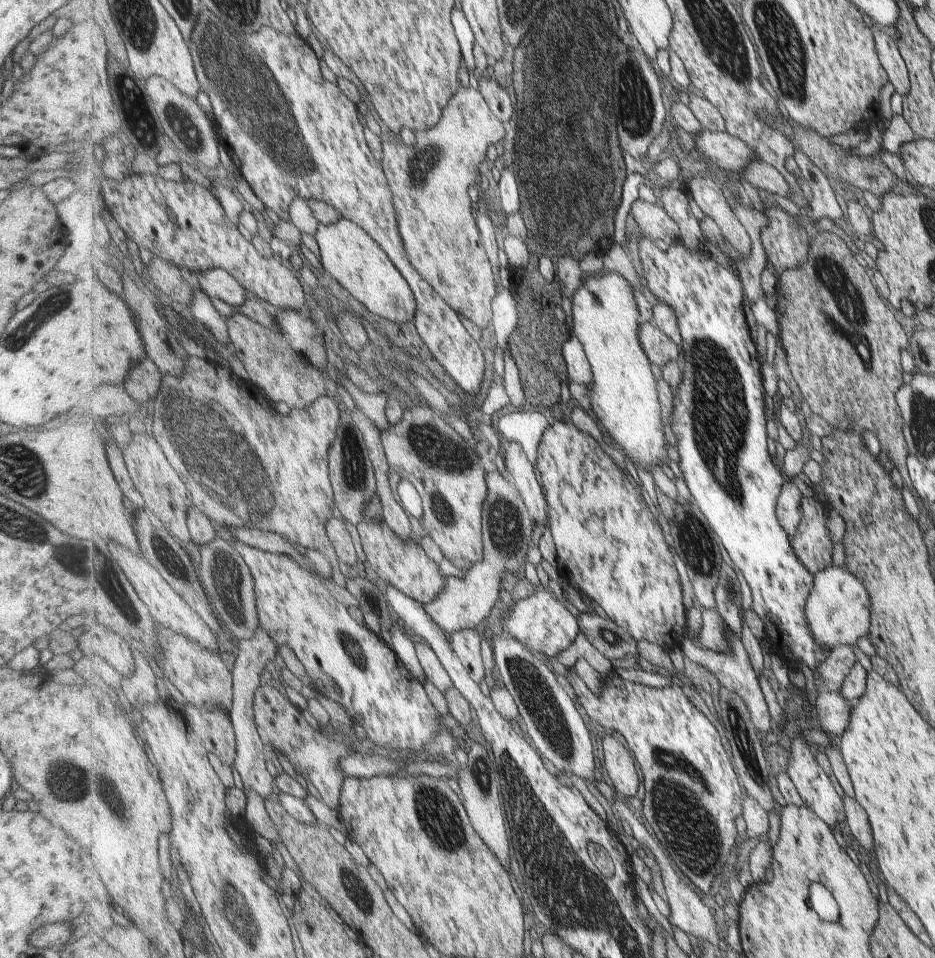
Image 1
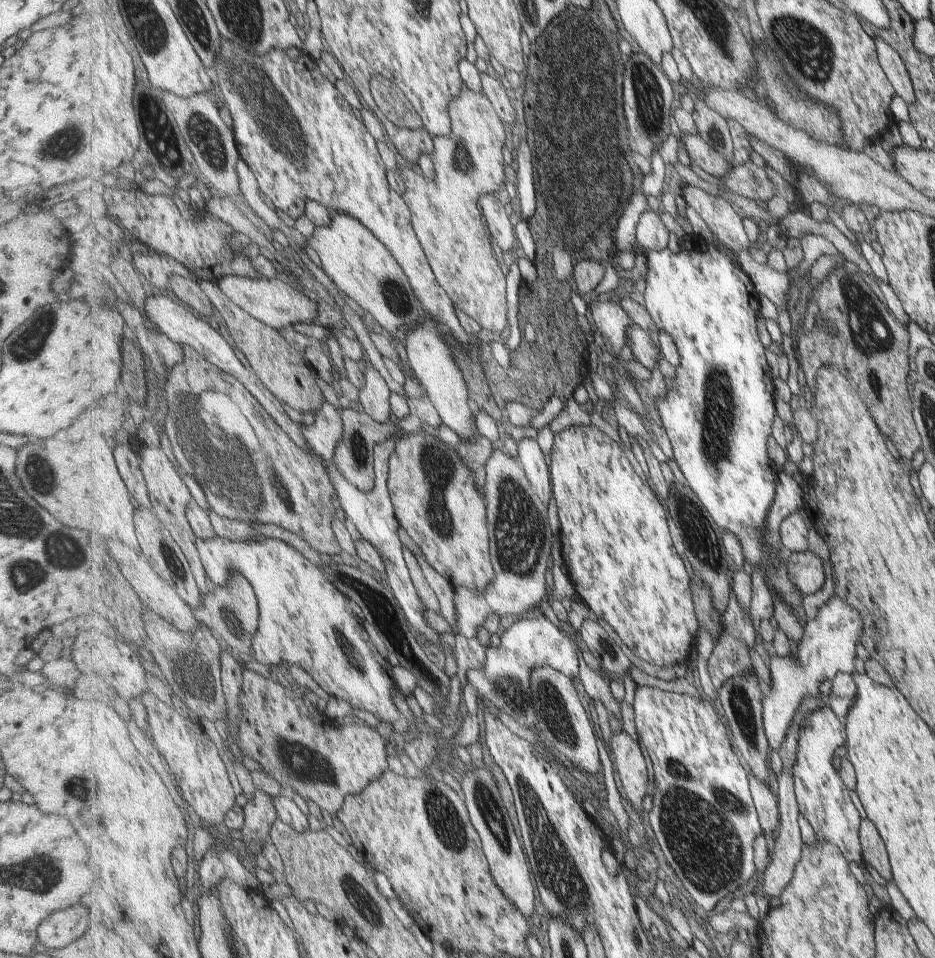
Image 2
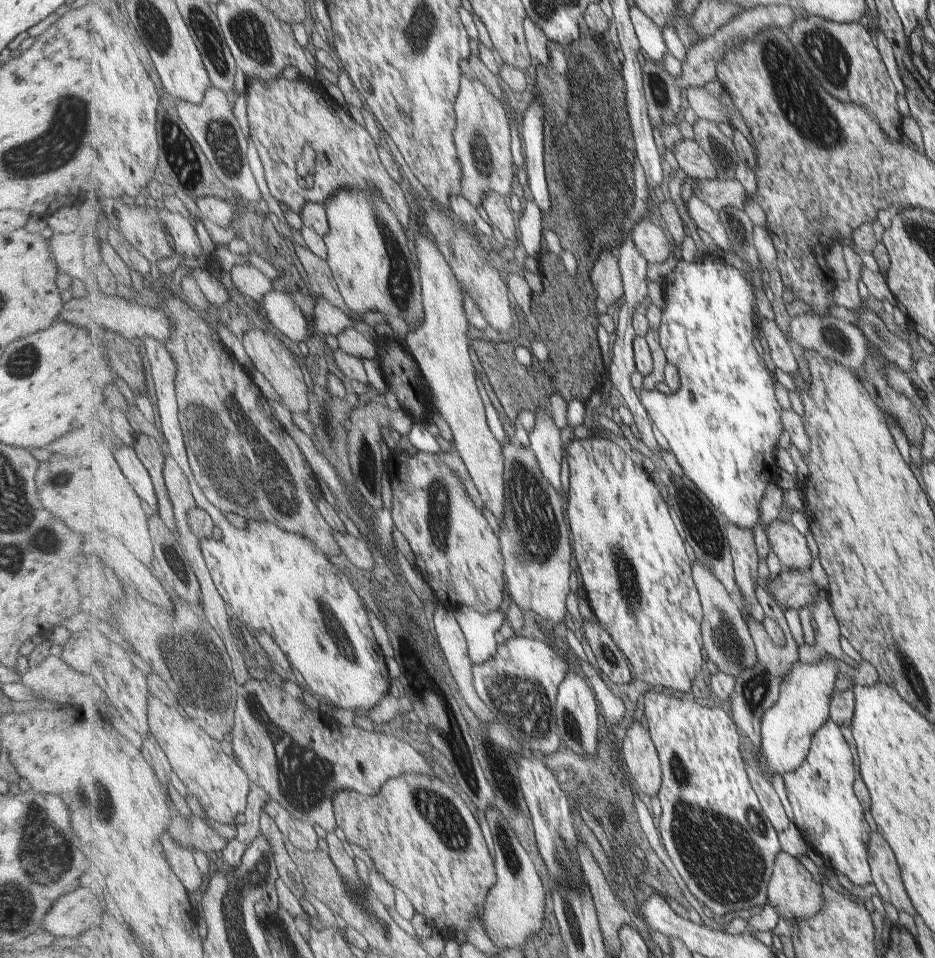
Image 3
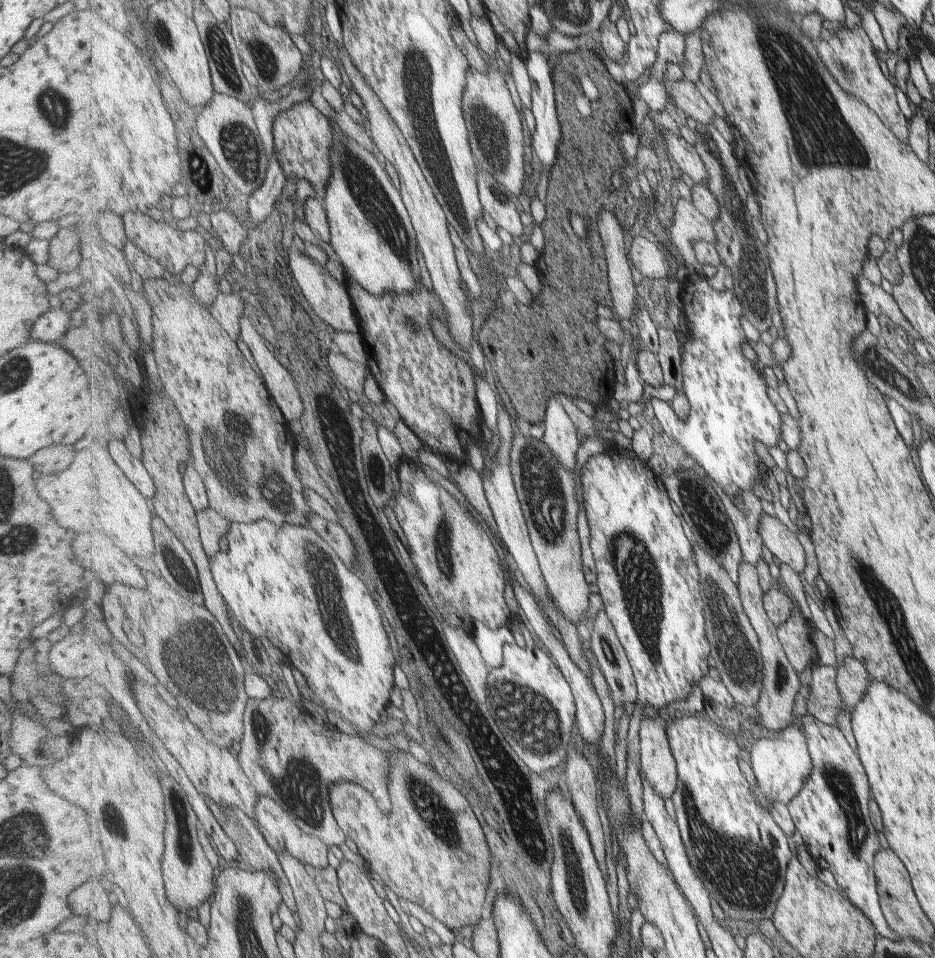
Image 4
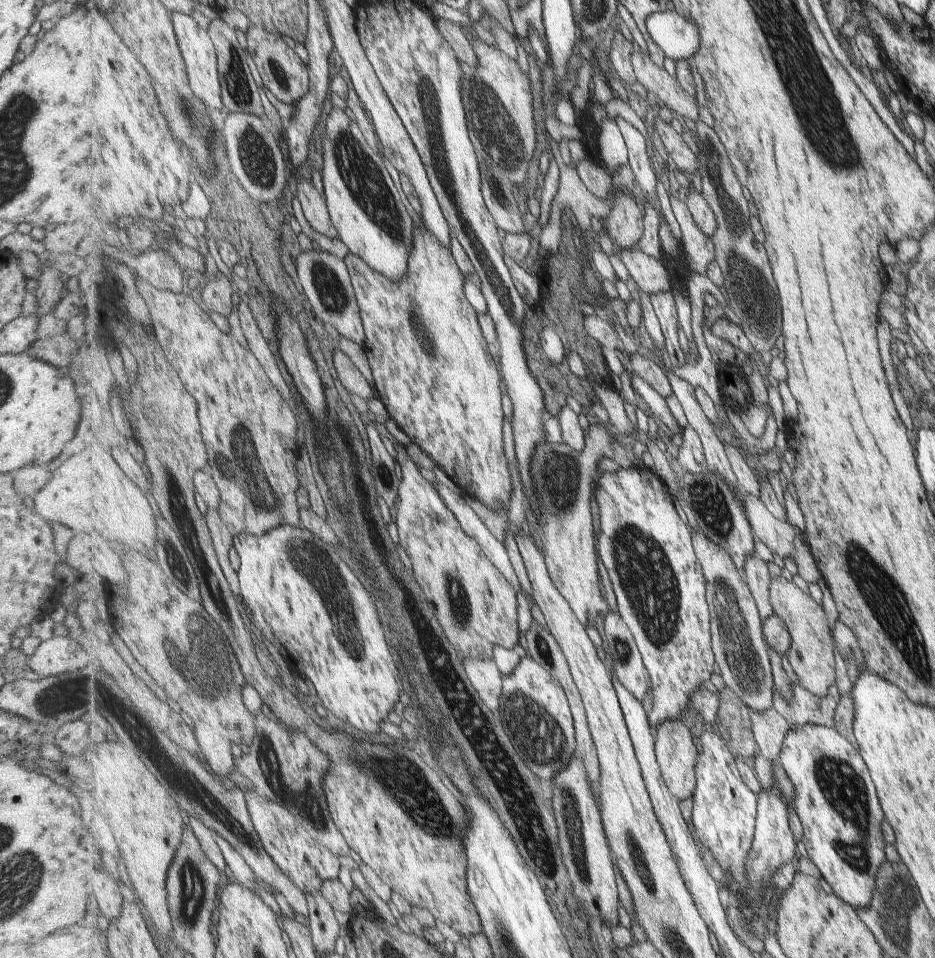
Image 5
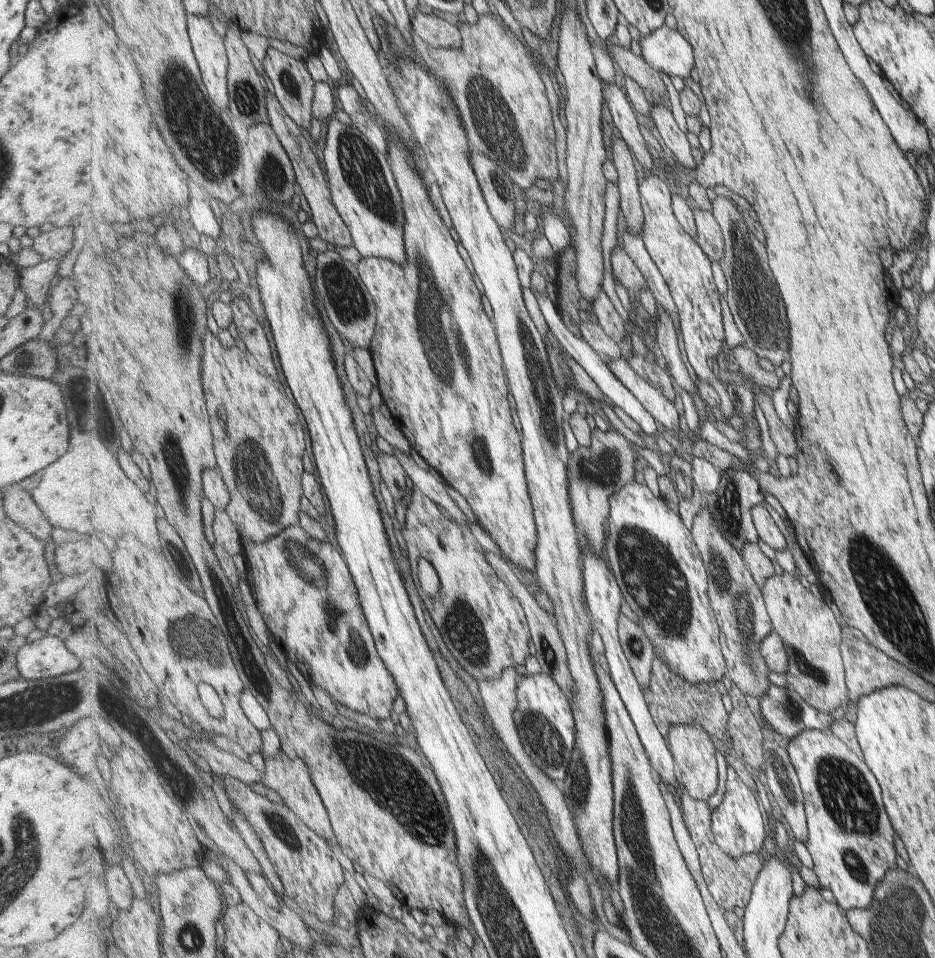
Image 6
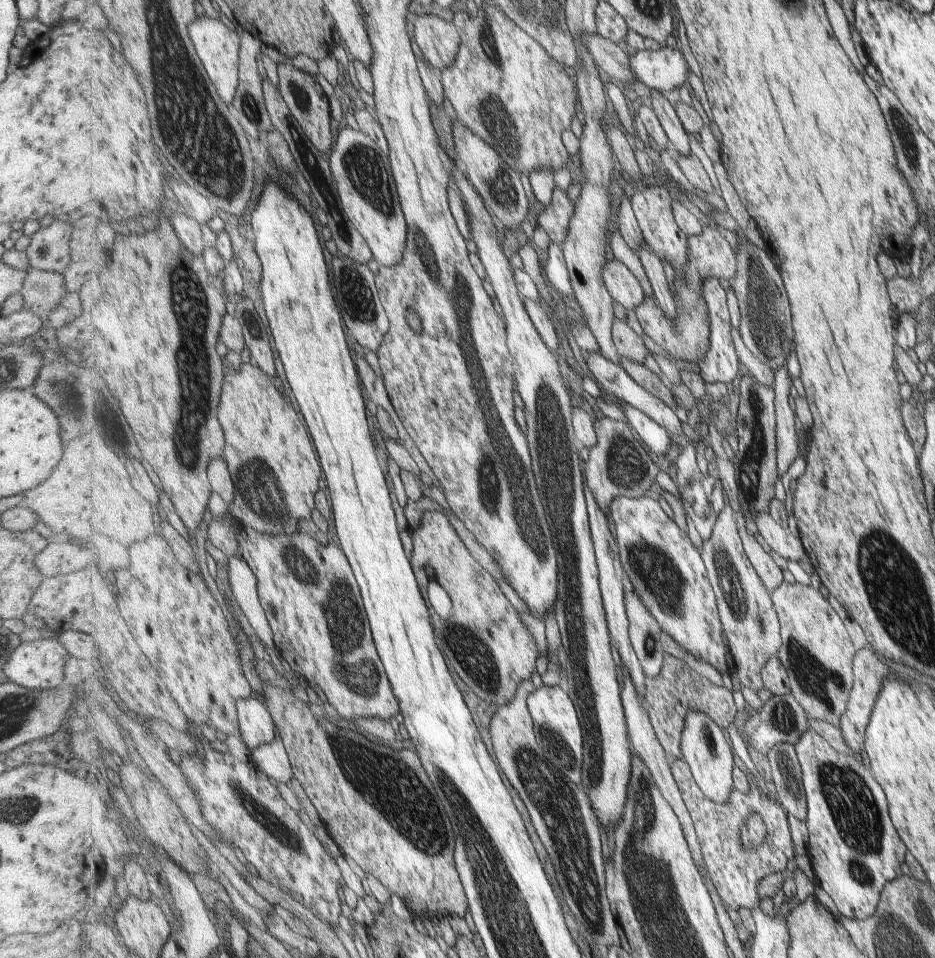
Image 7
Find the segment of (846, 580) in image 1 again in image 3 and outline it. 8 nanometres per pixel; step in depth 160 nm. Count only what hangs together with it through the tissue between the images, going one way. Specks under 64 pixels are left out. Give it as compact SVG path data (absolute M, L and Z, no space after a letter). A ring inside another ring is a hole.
M826 657L817 664L806 665L798 660L797 664L790 669L790 672L782 678L780 689L778 692L777 702L768 708L760 718L760 743L757 749L751 749L751 755L755 755L755 762L759 766L759 770L763 774L792 773L806 759L807 753L810 750L810 739L813 738L814 732L828 719L829 698L835 692L833 688L833 680L837 673L843 674L850 678L850 672L853 671L849 666L839 662L837 657Z

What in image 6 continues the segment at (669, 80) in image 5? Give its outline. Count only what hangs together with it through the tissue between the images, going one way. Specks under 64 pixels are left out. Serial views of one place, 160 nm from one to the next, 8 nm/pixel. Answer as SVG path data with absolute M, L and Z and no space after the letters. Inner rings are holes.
M616 43L610 48L610 54L622 72L636 80L645 90L660 96L667 95L661 76L641 55L635 56L630 49Z

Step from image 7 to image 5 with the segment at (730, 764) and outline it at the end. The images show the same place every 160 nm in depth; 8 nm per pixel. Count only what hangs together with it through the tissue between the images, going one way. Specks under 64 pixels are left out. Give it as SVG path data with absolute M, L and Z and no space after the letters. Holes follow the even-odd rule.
M687 718L665 721L657 728L656 753L665 782L670 791L679 799L693 798L697 786L696 766L700 751L695 744L695 736L691 732Z

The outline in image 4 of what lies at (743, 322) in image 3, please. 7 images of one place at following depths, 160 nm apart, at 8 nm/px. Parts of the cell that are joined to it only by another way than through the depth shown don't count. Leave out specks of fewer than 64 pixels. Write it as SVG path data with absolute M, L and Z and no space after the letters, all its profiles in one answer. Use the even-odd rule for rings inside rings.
M695 275L689 277L686 280L685 285L685 287L681 285L681 294L685 294L685 300L683 300L683 303L685 304L684 313L691 324L691 332L689 340L684 346L684 355L681 355L681 370L683 370L683 388L690 400L690 405L692 406L691 414L687 419L682 419L676 413L676 410L672 407L671 403L664 402L661 398L651 398L651 406L654 410L655 418L657 418L661 423L661 426L664 428L664 432L672 438L674 444L677 447L685 448L693 463L701 465L708 472L711 480L721 485L723 492L729 493L730 497L736 501L741 497L740 493L743 492L743 490L752 490L753 481L762 480L757 468L759 460L757 455L755 455L753 442L755 442L755 440L759 440L759 442L762 442L766 446L775 446L775 442L779 440L779 413L775 408L773 408L773 404L769 402L769 398L767 398L767 394L765 394L765 384L763 384L763 380L761 380L759 372L753 368L753 364L745 358L745 354L743 354L743 350L741 350L741 346L743 346L747 341L747 334L745 334L745 330L743 330L743 326L741 326L741 316L744 315L744 308L739 297L734 292L717 292L717 290L713 290L713 286L707 282L706 278L700 278Z

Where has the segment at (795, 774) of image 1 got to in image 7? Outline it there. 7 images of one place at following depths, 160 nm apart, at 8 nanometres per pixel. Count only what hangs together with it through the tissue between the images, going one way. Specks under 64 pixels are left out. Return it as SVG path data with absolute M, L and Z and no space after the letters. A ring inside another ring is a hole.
M804 730L794 744L796 757L802 774L802 789L806 804L806 828L808 840L806 854L815 883L831 898L842 917L850 919L866 919L877 911L879 892L883 885L897 879L901 872L899 866L905 856L905 845L899 840L894 826L887 816L884 792L879 783L871 778L871 774L853 758L835 752L817 733Z

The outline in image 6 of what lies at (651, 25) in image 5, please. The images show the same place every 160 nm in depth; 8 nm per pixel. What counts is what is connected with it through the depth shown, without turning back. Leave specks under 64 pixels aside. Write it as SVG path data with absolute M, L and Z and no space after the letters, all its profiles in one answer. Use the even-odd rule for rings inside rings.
M663 26L639 40L641 56L659 73L689 78L696 68L694 48L679 32Z

